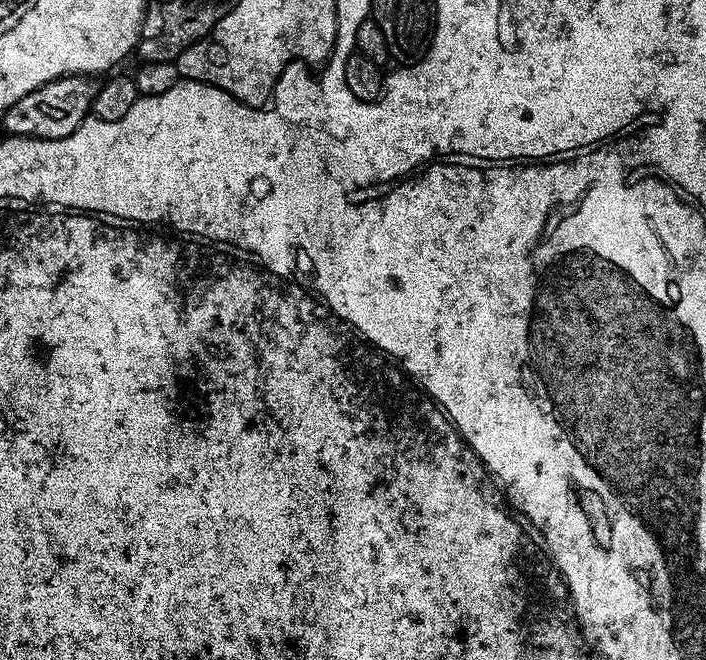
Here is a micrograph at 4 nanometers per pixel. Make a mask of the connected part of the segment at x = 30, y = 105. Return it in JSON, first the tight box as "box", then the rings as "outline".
{"box":[2,76,98,140],"outline":[[[60,76],[57,80],[38,86],[26,98],[18,98],[14,106],[2,113],[8,136],[33,136],[35,140],[66,138],[83,120],[89,119],[98,87],[95,79],[87,76]]]}

